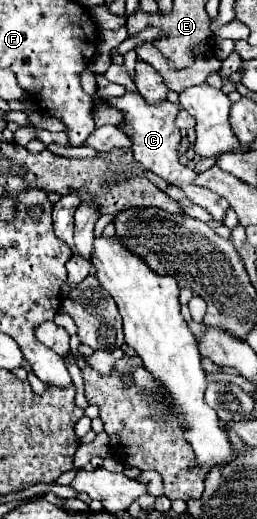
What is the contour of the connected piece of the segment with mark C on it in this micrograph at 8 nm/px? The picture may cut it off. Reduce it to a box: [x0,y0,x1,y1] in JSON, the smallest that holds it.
[106,93,228,223]

